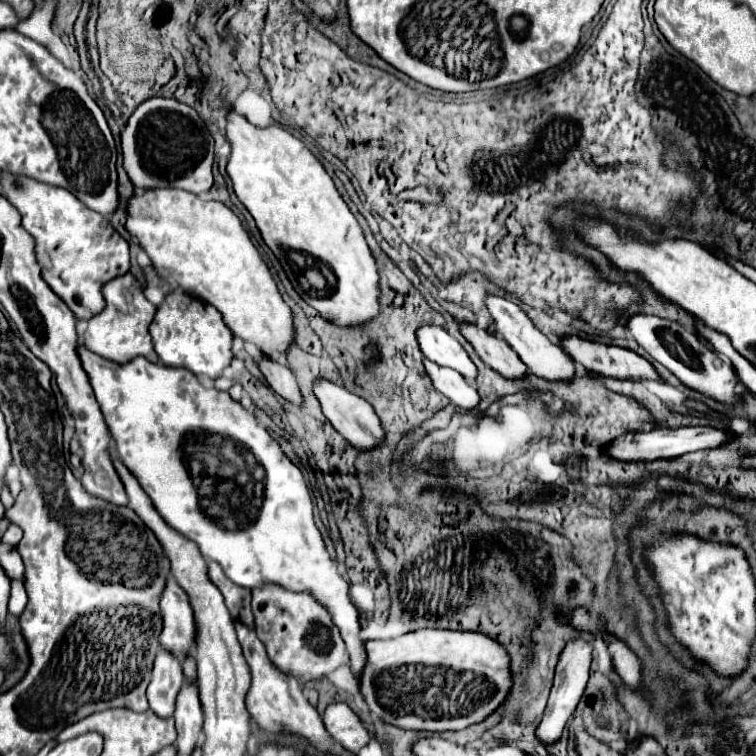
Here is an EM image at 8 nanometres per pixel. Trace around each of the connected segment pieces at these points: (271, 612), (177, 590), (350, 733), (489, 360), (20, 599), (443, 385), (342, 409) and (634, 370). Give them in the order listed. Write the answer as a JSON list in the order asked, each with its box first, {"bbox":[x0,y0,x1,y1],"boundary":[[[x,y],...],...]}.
[{"bbox":[252,584,350,680],"boundary":[[[274,584],[256,588],[252,590],[252,614],[256,622],[256,634],[264,642],[270,662],[284,674],[320,680],[338,666],[350,662],[346,644],[342,642],[338,628],[332,624],[330,614],[306,592],[290,592]]]},{"bbox":[160,576,194,658],"boundary":[[[168,576],[166,588],[160,598],[162,632],[160,644],[168,648],[174,656],[184,658],[194,646],[194,614],[186,592],[178,586],[174,576]]]},{"bbox":[322,704,370,754],"boundary":[[[330,704],[324,710],[322,722],[330,736],[352,754],[358,754],[358,750],[370,742],[370,734],[362,726],[360,718],[346,704]]]},{"bbox":[460,322,528,378],"boundary":[[[460,322],[460,332],[474,346],[478,356],[498,374],[506,378],[522,378],[528,374],[526,364],[512,352],[512,348],[506,342],[502,342],[492,332],[480,330],[478,326],[466,322]]]},{"bbox":[8,580,28,616],"boundary":[[[14,580],[14,582],[12,582],[12,596],[10,596],[10,604],[8,604],[10,614],[20,616],[22,610],[24,610],[24,606],[26,606],[26,600],[28,600],[28,598],[26,598],[26,590],[24,590],[22,582]]]},{"bbox":[424,360,480,410],"boundary":[[[424,360],[426,372],[432,378],[432,384],[438,392],[442,392],[454,406],[464,410],[474,410],[480,404],[480,396],[476,390],[476,384],[454,372],[452,368],[438,366],[430,360]]]},{"bbox":[314,378,384,452],"boundary":[[[318,378],[314,382],[314,394],[322,404],[324,416],[330,420],[330,424],[336,428],[336,432],[340,432],[358,452],[370,452],[384,442],[382,422],[380,422],[378,414],[374,412],[374,408],[364,398],[354,396],[344,386],[336,386],[336,384],[322,380],[322,378]]]},{"bbox":[562,336,660,380],"boundary":[[[564,336],[562,348],[574,358],[574,362],[602,376],[612,376],[612,378],[634,376],[646,380],[660,380],[654,366],[648,360],[626,348],[588,342],[578,336]]]}]

